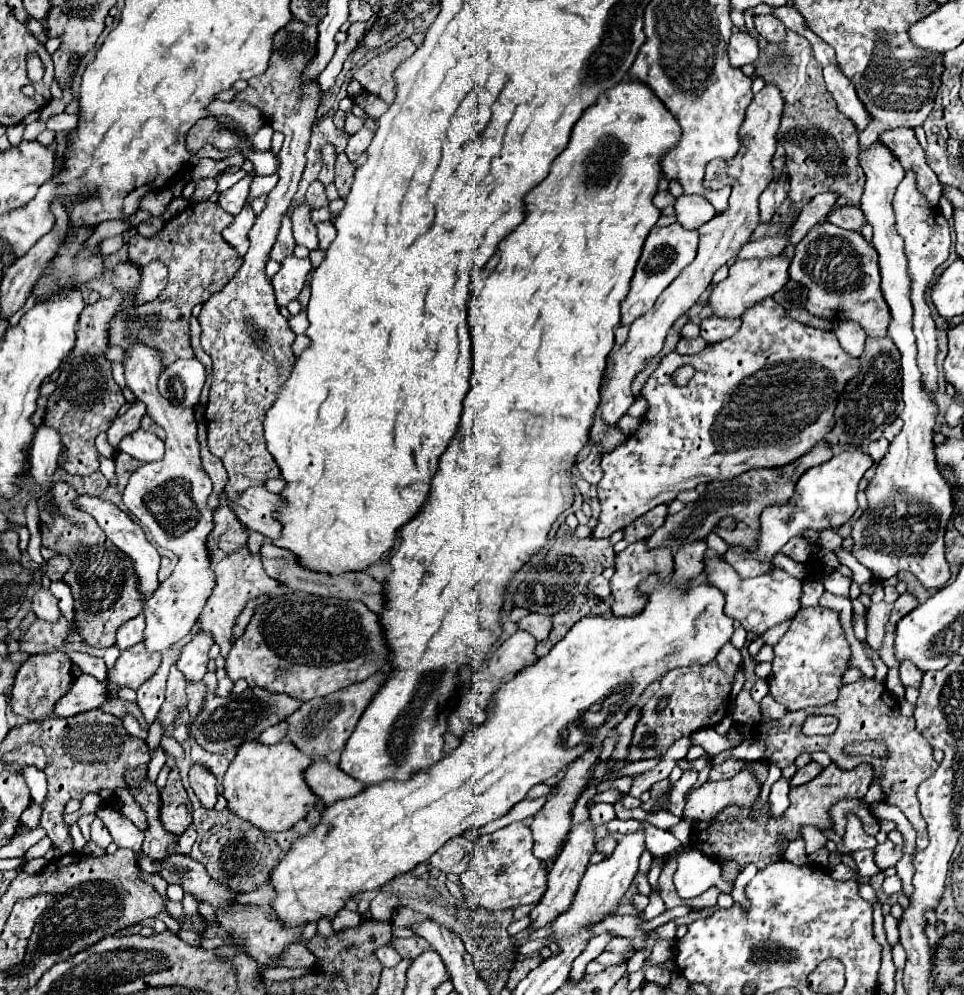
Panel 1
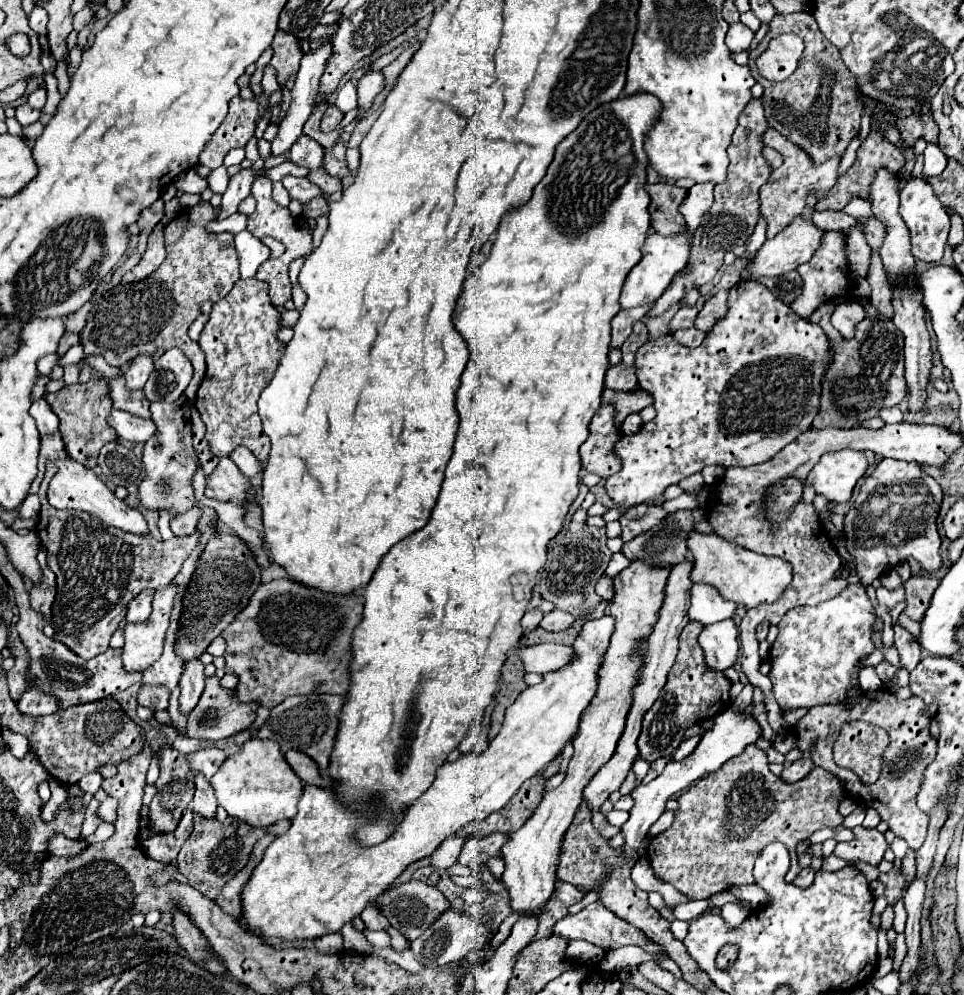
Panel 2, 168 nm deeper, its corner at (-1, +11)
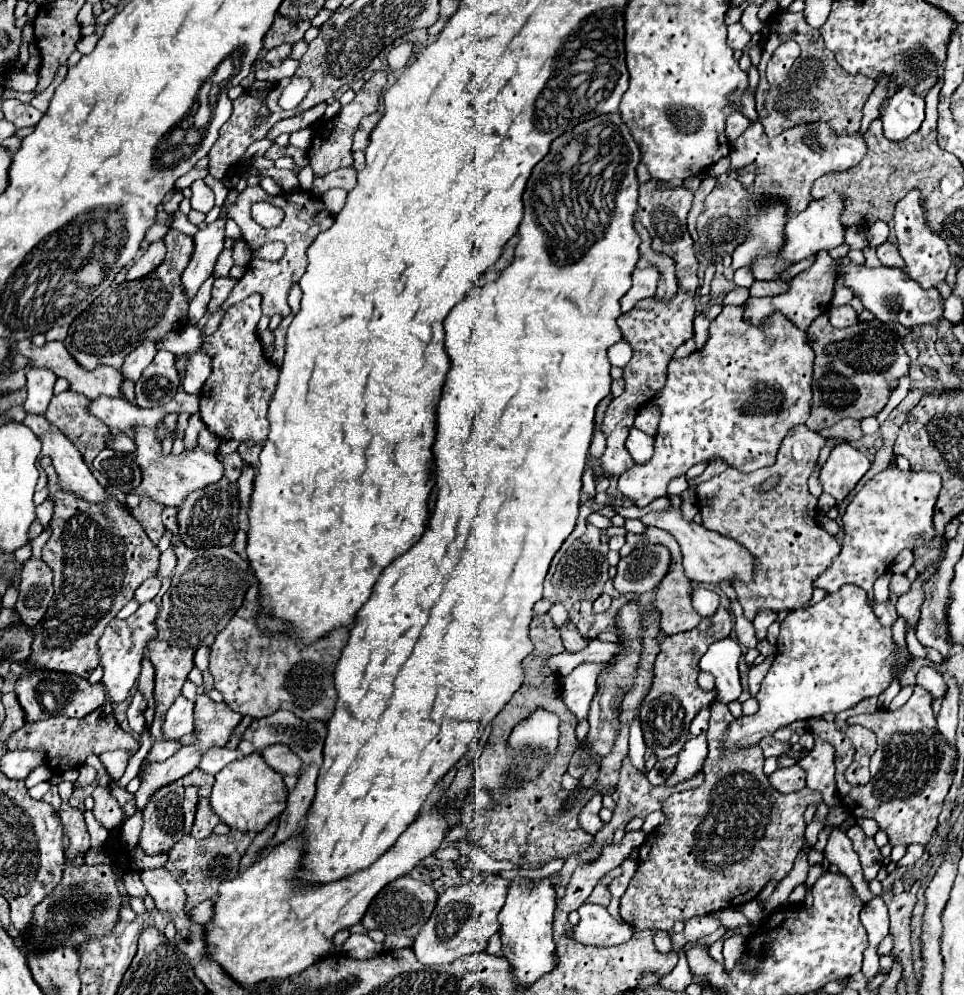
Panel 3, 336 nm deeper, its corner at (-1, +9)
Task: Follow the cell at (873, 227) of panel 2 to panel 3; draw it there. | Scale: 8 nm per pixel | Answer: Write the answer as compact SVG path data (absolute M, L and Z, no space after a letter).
M886 240L882 246L876 248L876 256L878 256L878 260L880 260L884 266L904 268L904 260L902 260L902 256L898 254L896 244L892 244L892 242L888 242L888 240Z

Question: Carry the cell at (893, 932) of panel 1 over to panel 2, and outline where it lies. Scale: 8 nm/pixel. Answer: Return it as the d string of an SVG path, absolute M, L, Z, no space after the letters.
M894 948L889 950L889 955L887 959L882 959L878 961L874 976L883 977L887 973L889 973L892 970L893 959L894 959Z

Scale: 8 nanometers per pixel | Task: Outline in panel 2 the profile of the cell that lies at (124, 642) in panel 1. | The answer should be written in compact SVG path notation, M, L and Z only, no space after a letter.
M142 590L130 604L126 610L126 622L146 622L146 618L150 618L150 604L152 604L152 596L156 590Z

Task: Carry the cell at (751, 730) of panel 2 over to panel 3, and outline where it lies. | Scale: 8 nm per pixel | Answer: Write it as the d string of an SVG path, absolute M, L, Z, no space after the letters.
M844 584L822 602L790 612L780 624L776 650L778 654L756 696L760 710L752 716L732 720L726 728L722 750L738 752L756 746L780 726L822 716L826 712L838 714L868 696L878 696L894 678L892 668L898 662L890 628L880 624L868 604L866 592L856 584Z

